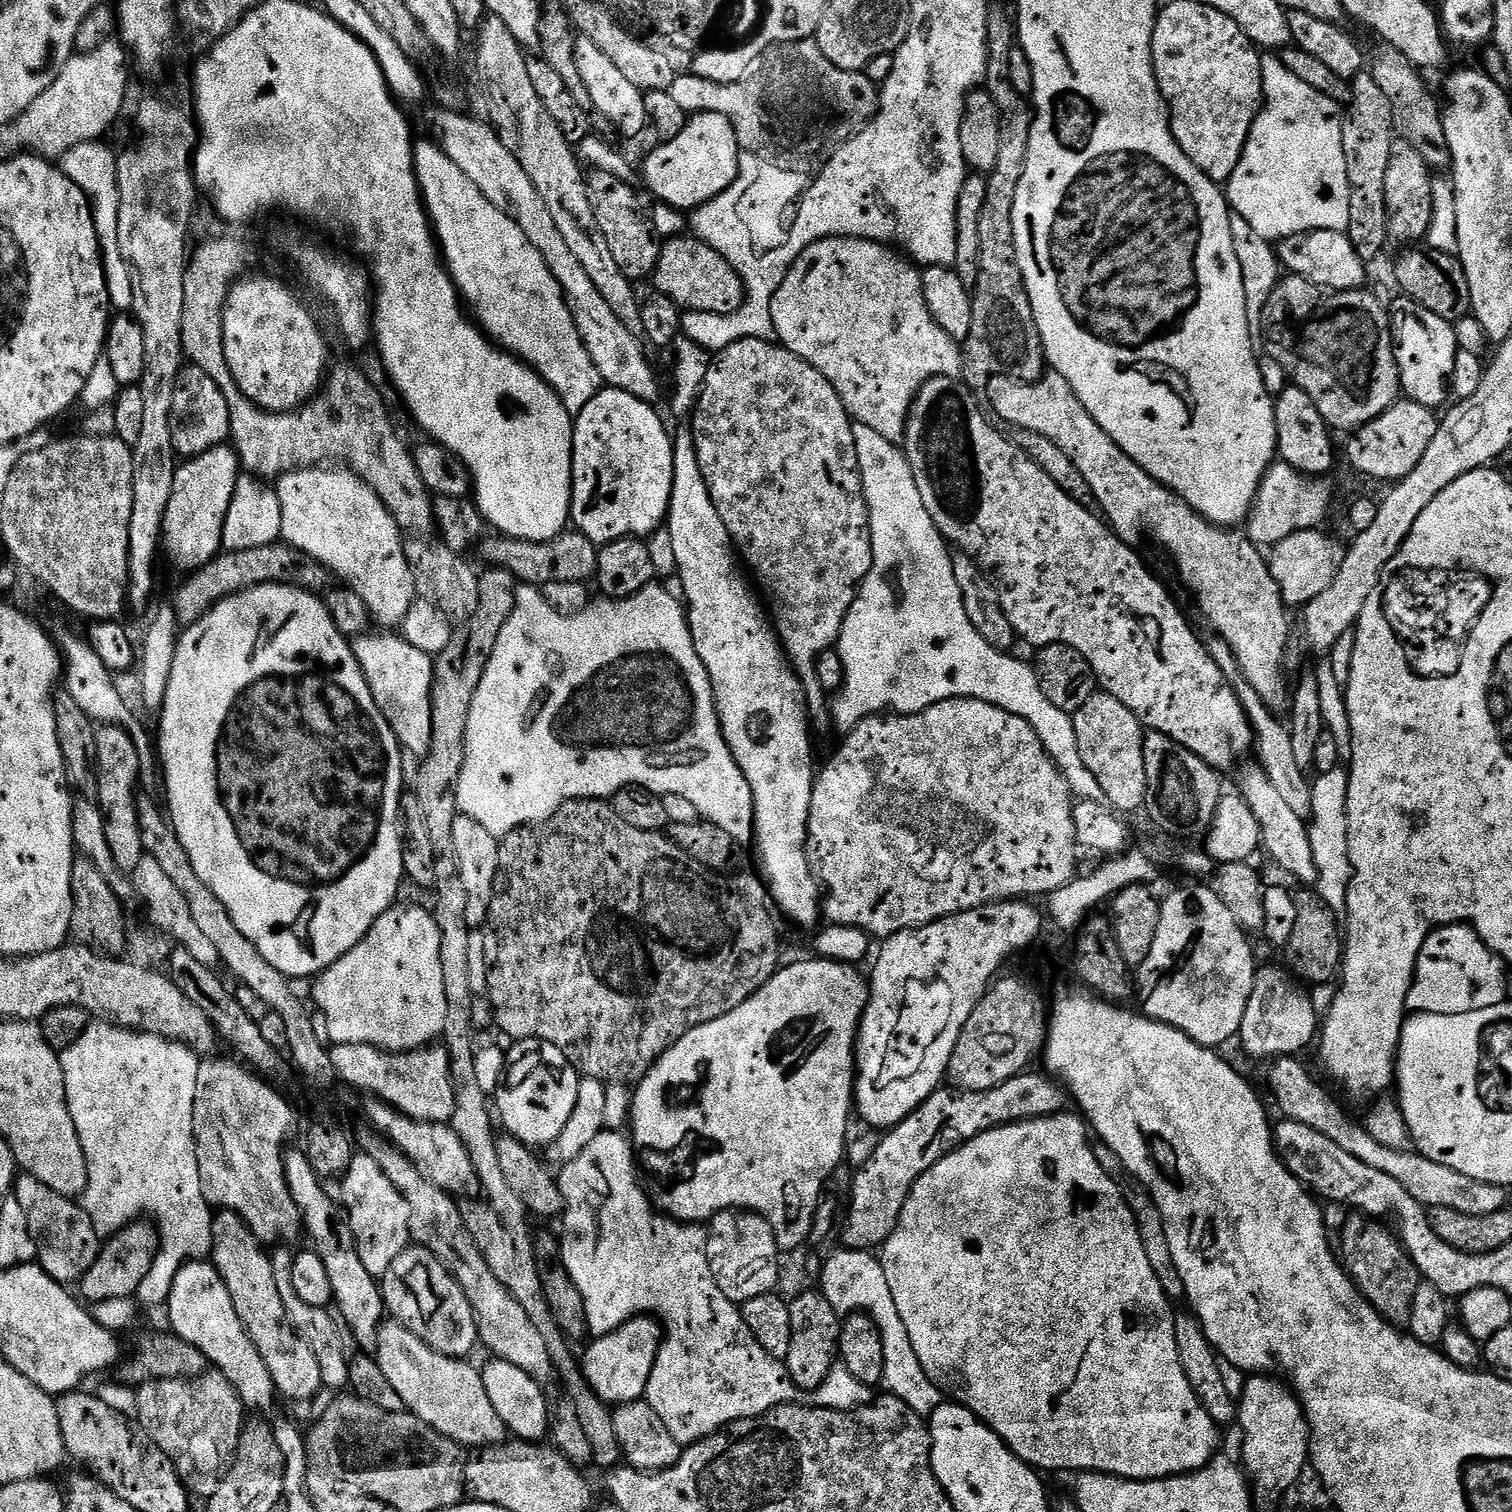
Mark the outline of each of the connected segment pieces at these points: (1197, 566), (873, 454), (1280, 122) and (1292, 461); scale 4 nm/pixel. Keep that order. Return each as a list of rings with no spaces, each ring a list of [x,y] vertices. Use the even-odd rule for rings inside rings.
[[[1051,370],[1045,371],[1039,380],[1026,384],[1023,380],[1014,380],[1006,376],[996,376],[989,380],[986,389],[987,407],[996,411],[997,421],[1005,420],[1013,424],[1013,429],[1021,432],[1042,434],[1042,438],[1050,438],[1070,462],[1074,462],[1079,479],[1090,482],[1090,490],[1094,494],[1099,511],[1106,517],[1113,532],[1126,544],[1139,545],[1140,535],[1145,532],[1153,536],[1166,551],[1172,555],[1176,568],[1180,571],[1180,580],[1188,587],[1190,595],[1196,599],[1202,615],[1208,619],[1219,639],[1225,640],[1234,654],[1240,667],[1241,677],[1256,691],[1258,698],[1277,714],[1287,713],[1290,708],[1290,680],[1284,677],[1284,651],[1288,648],[1288,612],[1278,582],[1274,582],[1272,569],[1259,547],[1248,539],[1240,530],[1221,528],[1219,524],[1211,524],[1205,516],[1195,512],[1185,500],[1176,493],[1159,484],[1153,476],[1148,476],[1134,458],[1124,453],[1116,443],[1090,418],[1090,414],[1082,406],[1078,394],[1062,374]]]
[[[853,423],[852,429],[854,430],[854,442],[858,450],[858,462],[860,463],[860,477],[864,487],[864,497],[868,503],[868,525],[872,535],[872,569],[870,574],[860,584],[859,593],[855,602],[850,606],[844,628],[840,632],[838,651],[842,658],[842,666],[844,667],[844,687],[835,693],[834,699],[830,704],[830,716],[834,721],[834,728],[836,724],[840,734],[847,734],[856,725],[861,724],[867,716],[878,716],[881,714],[909,716],[915,712],[926,710],[943,700],[953,700],[959,696],[972,696],[975,700],[990,702],[994,706],[998,706],[1002,710],[1006,710],[1010,714],[1030,722],[1030,726],[1038,734],[1038,738],[1048,752],[1048,756],[1055,762],[1056,767],[1060,769],[1060,773],[1068,779],[1073,797],[1080,799],[1081,796],[1084,800],[1103,801],[1104,795],[1102,794],[1102,786],[1098,786],[1098,778],[1094,778],[1094,774],[1090,774],[1090,770],[1086,770],[1086,762],[1082,762],[1082,754],[1078,754],[1078,738],[1074,730],[1072,716],[1067,712],[1058,710],[1058,706],[1054,706],[1054,702],[1050,702],[1050,698],[1046,698],[1046,694],[1042,694],[1042,686],[1036,677],[1036,669],[1029,661],[1027,664],[1024,660],[1015,660],[1012,654],[1009,654],[1007,651],[990,646],[990,642],[986,642],[986,638],[982,638],[982,634],[978,634],[978,630],[974,630],[974,622],[970,622],[970,618],[966,618],[966,606],[962,602],[962,590],[958,590],[958,578],[952,565],[950,545],[944,539],[944,535],[938,530],[938,526],[934,526],[934,518],[930,518],[930,510],[926,510],[926,502],[922,502],[922,494],[918,494],[918,482],[914,482],[914,470],[910,466],[907,455],[897,445],[891,444],[886,438],[882,438],[882,434],[878,434],[875,430],[870,430],[870,426]]]
[[[1264,54],[1261,55],[1260,61],[1262,62],[1262,80],[1264,82],[1264,106],[1250,130],[1248,141],[1242,150],[1242,158],[1238,162],[1234,174],[1226,182],[1226,199],[1231,211],[1241,215],[1254,228],[1255,233],[1271,242],[1288,242],[1293,238],[1303,237],[1307,233],[1321,232],[1322,230],[1347,233],[1350,222],[1350,186],[1346,178],[1346,158],[1342,150],[1344,121],[1341,105],[1336,104],[1330,98],[1326,98],[1326,94],[1318,94],[1318,90],[1314,90],[1314,86],[1302,82],[1302,78],[1298,78],[1298,74],[1294,74],[1294,70],[1290,70],[1280,61],[1279,55]]]
[[[1287,386],[1275,397],[1276,405],[1276,447],[1283,463],[1304,473],[1305,476],[1323,477],[1332,468],[1336,452],[1332,449],[1332,436],[1328,423],[1318,414],[1310,394],[1295,386]]]

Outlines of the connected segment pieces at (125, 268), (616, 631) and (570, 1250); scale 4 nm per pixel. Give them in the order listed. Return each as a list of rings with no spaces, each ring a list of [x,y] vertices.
[[[100,140],[82,142],[74,146],[59,161],[59,168],[86,194],[89,204],[92,206],[92,217],[94,218],[94,230],[98,234],[100,243],[100,257],[104,263],[106,274],[106,290],[108,291],[109,305],[117,313],[128,314],[132,311],[134,302],[134,277],[132,268],[122,258],[122,246],[118,246],[118,206],[120,195],[118,194],[118,170],[116,169],[115,151],[104,145]]]
[[[520,584],[517,587],[514,610],[510,618],[506,618],[502,634],[498,634],[494,654],[490,656],[490,662],[486,662],[486,670],[482,674],[482,682],[478,682],[474,702],[470,702],[470,718],[466,722],[466,762],[462,762],[462,774],[458,778],[456,791],[459,815],[474,818],[474,822],[486,826],[490,834],[503,838],[516,828],[549,820],[568,800],[610,798],[618,790],[635,786],[654,792],[661,798],[670,794],[682,794],[682,798],[694,802],[703,819],[709,824],[722,826],[722,830],[726,830],[726,834],[730,834],[737,845],[753,843],[754,802],[750,782],[746,782],[738,762],[730,754],[728,743],[724,741],[716,713],[716,700],[712,696],[710,674],[702,658],[698,658],[685,605],[679,599],[676,601],[666,589],[655,587],[644,588],[624,600],[600,598],[597,604],[596,601],[589,603],[587,610],[576,616],[563,616],[555,612],[539,587],[530,584]]]
[[[622,1084],[607,1085],[606,1102],[606,1118],[604,1120],[606,1130],[596,1135],[594,1142],[590,1142],[590,1146],[586,1146],[586,1150],[582,1150],[582,1154],[578,1154],[578,1158],[574,1158],[569,1164],[563,1165],[558,1172],[560,1189],[565,1202],[562,1220],[568,1223],[568,1233],[564,1237],[561,1235],[558,1240],[558,1256],[559,1259],[563,1260],[574,1286],[580,1288],[582,1302],[586,1306],[589,1333],[593,1337],[605,1336],[607,1332],[613,1332],[614,1329],[622,1326],[626,1321],[645,1314],[651,1314],[659,1321],[662,1325],[660,1353],[656,1356],[654,1370],[650,1374],[646,1402],[654,1410],[654,1414],[658,1414],[658,1418],[662,1418],[662,1426],[666,1426],[666,1430],[670,1430],[670,1434],[676,1440],[676,1443],[681,1446],[694,1444],[698,1440],[705,1440],[707,1436],[713,1436],[715,1432],[728,1427],[736,1420],[755,1418],[755,1416],[760,1416],[780,1404],[795,1401],[798,1389],[796,1383],[790,1378],[785,1361],[776,1360],[770,1354],[766,1354],[766,1350],[762,1350],[762,1346],[750,1334],[750,1330],[744,1321],[743,1311],[738,1307],[737,1301],[726,1298],[726,1294],[722,1294],[718,1282],[714,1282],[714,1270],[710,1270],[710,1258],[708,1257],[708,1228],[701,1226],[699,1223],[686,1224],[673,1220],[672,1217],[666,1216],[663,1212],[657,1210],[638,1179],[638,1161],[634,1155],[631,1139],[625,1133],[623,1136],[620,1132],[611,1132],[611,1130],[622,1127],[623,1124],[625,1127],[627,1123],[631,1103],[629,1089]]]

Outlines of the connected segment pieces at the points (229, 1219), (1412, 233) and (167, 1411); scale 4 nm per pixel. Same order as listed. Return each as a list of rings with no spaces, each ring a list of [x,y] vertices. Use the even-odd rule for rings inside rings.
[[[223,1210],[215,1213],[212,1221],[212,1251],[210,1253],[210,1263],[218,1270],[218,1274],[222,1278],[222,1282],[226,1284],[226,1290],[230,1292],[230,1298],[234,1302],[234,1310],[238,1310],[238,1318],[242,1322],[242,1326],[248,1331],[248,1337],[254,1342],[254,1346],[258,1350],[258,1354],[262,1354],[262,1362],[266,1362],[266,1370],[270,1370],[270,1378],[274,1382],[277,1393],[281,1397],[284,1396],[288,1400],[308,1400],[316,1391],[321,1391],[322,1388],[322,1370],[318,1370],[318,1358],[314,1358],[314,1350],[308,1348],[308,1344],[302,1337],[296,1333],[292,1328],[292,1323],[288,1321],[288,1315],[286,1314],[286,1306],[282,1306],[282,1297],[278,1294],[278,1285],[274,1283],[274,1270],[272,1269],[271,1255],[262,1247],[259,1240],[256,1239],[254,1233],[247,1228],[244,1224],[244,1219],[238,1214],[233,1212],[226,1212]]]
[[[1404,140],[1392,145],[1390,166],[1386,166],[1386,206],[1388,207],[1388,234],[1400,246],[1412,246],[1427,237],[1432,216],[1433,173],[1428,163]]]
[[[215,1370],[205,1371],[204,1375],[196,1376],[192,1380],[155,1380],[149,1384],[139,1385],[135,1389],[137,1396],[137,1414],[135,1419],[138,1421],[139,1427],[144,1429],[147,1436],[167,1454],[168,1460],[172,1463],[176,1473],[179,1474],[181,1482],[193,1497],[201,1496],[207,1498],[216,1493],[217,1486],[220,1485],[222,1473],[229,1467],[230,1461],[236,1455],[236,1448],[240,1445],[240,1433],[246,1423],[246,1409],[244,1403],[240,1401],[240,1396],[236,1392],[234,1386],[230,1386],[230,1382],[220,1372]]]

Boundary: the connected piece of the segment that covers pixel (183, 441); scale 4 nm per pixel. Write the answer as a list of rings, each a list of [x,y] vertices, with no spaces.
[[[197,364],[181,367],[174,386],[174,406],[170,414],[170,438],[177,457],[200,456],[206,450],[221,447],[230,436],[230,410],[222,390]]]

